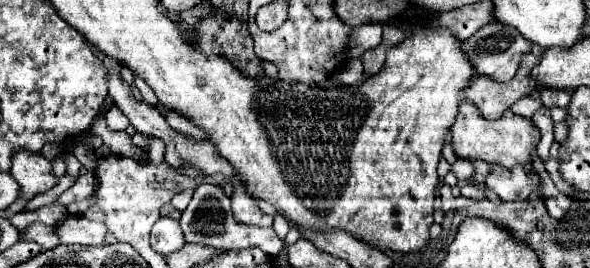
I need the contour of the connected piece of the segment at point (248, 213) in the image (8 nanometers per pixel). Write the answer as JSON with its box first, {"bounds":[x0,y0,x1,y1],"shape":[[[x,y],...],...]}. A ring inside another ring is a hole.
{"bounds":[232,185,272,227],"shape":[[[240,185],[234,187],[234,195],[232,195],[232,213],[234,219],[238,219],[238,223],[244,225],[254,225],[254,227],[272,227],[272,217],[270,215],[262,215],[256,207],[256,199],[250,199],[250,195],[246,195],[246,189],[242,189]]]}

